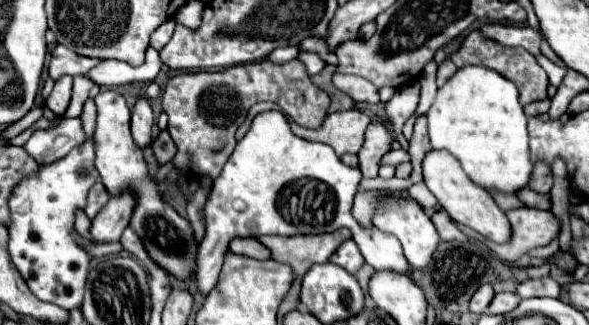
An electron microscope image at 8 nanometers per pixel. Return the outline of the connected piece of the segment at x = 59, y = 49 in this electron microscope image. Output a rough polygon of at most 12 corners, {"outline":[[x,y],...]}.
{"outline":[[57,45],[51,53],[49,75],[83,75],[101,59],[91,59]]}

